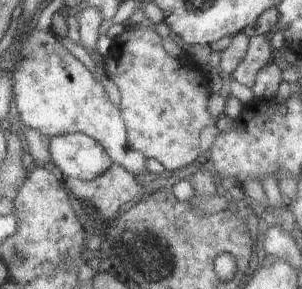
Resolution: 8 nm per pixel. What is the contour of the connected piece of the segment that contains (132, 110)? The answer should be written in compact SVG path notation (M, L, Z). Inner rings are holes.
M140 27L140 28L123 28L117 34L117 36L113 39L112 46L110 50L107 52L106 56L104 56L104 69L103 73L118 86L118 90L120 91L121 96L121 104L120 104L120 114L125 124L125 129L127 132L127 137L129 143L132 148L139 150L145 157L154 158L154 160L158 160L164 168L168 171L172 170L180 170L180 168L187 168L191 163L196 162L198 156L200 156L201 148L199 147L199 136L201 132L208 127L216 126L216 121L218 118L214 117L208 111L208 98L212 92L213 86L211 84L211 77L207 71L204 70L202 66L186 66L186 64L182 64L180 60L173 58L170 54L164 49L162 45L163 41L163 32L159 27Z

